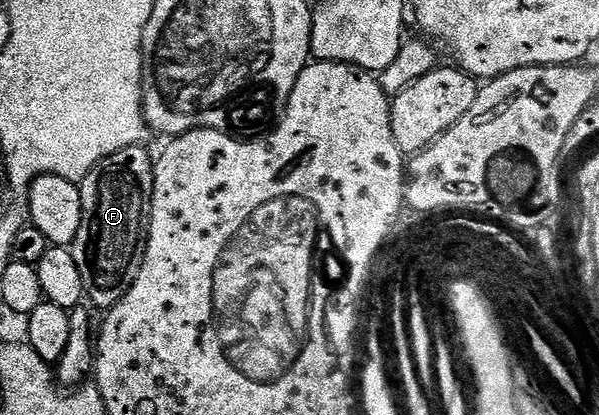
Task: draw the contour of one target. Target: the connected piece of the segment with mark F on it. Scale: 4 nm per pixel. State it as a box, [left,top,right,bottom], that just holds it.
[70,146,155,309]

